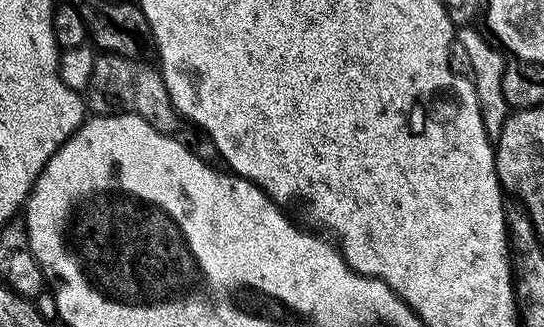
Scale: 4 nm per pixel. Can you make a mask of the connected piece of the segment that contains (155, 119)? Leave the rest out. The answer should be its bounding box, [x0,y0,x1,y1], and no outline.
[85,55,216,162]

